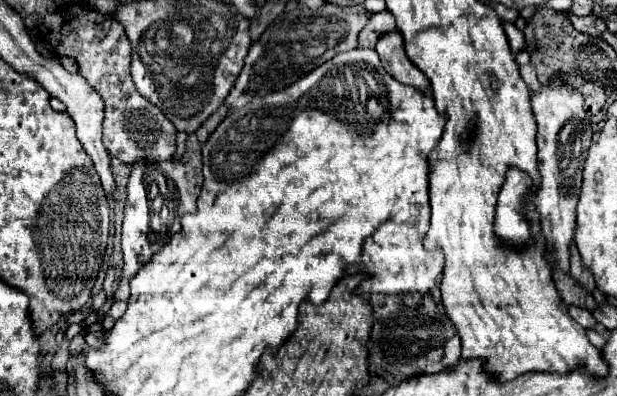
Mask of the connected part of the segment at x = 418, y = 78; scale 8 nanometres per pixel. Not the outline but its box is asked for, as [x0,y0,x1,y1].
[374,31,430,91]

